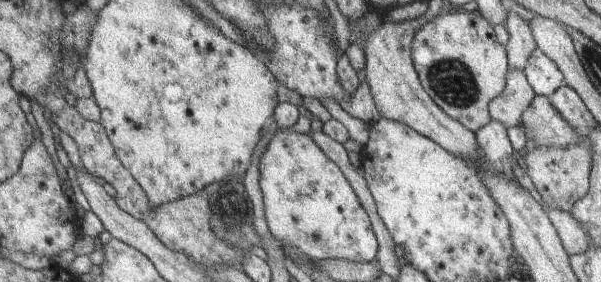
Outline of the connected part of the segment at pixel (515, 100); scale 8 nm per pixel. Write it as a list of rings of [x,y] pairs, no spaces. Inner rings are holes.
[[[513,70],[507,76],[506,90],[491,103],[493,119],[505,127],[519,126],[522,116],[535,100],[535,91],[528,84],[526,73]]]

